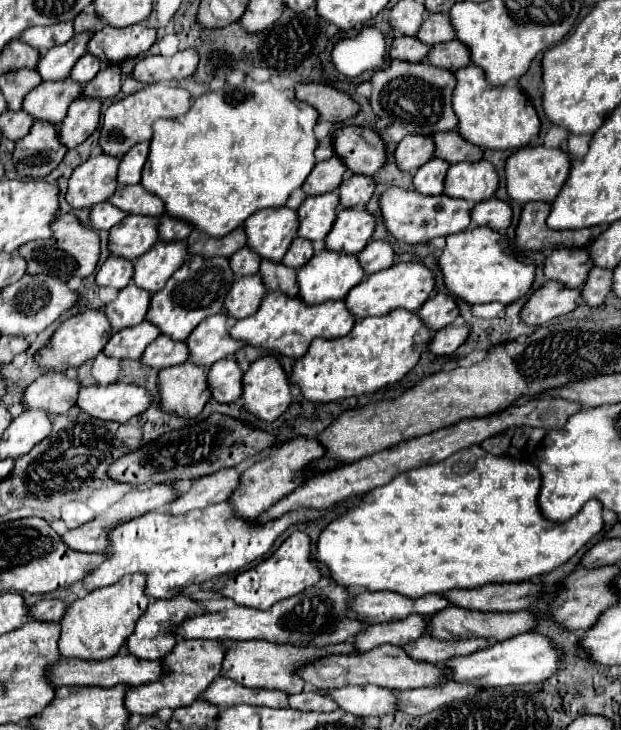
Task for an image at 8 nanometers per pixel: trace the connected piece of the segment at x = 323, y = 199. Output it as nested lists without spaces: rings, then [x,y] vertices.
[[[336,192],[308,196],[298,208],[298,236],[310,242],[322,242],[334,224],[338,204]]]

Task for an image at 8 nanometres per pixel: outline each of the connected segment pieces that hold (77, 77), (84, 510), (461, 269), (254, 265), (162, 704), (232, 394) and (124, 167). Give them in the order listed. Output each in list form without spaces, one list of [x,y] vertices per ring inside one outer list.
[[[84,54],[84,56],[74,64],[70,78],[72,78],[76,84],[86,84],[86,82],[90,82],[90,80],[98,74],[100,68],[102,68],[102,64],[98,62],[98,58],[94,58],[92,54]]]
[[[78,500],[78,502],[68,502],[66,506],[62,506],[62,520],[68,528],[78,528],[86,522],[90,522],[96,514],[86,506],[86,502]]]
[[[468,228],[458,234],[446,236],[446,246],[438,258],[438,268],[444,276],[446,288],[468,304],[502,302],[510,304],[524,296],[534,282],[534,264],[518,262],[508,256],[498,244],[500,234],[490,228]]]
[[[242,248],[238,250],[232,258],[230,258],[230,268],[234,272],[236,278],[242,278],[242,276],[252,276],[252,274],[258,274],[258,266],[260,266],[260,258],[258,254],[254,254],[250,248]]]
[[[178,640],[172,652],[164,658],[164,666],[170,674],[158,682],[142,684],[130,688],[126,694],[126,708],[130,714],[156,714],[160,708],[182,708],[198,700],[204,690],[220,676],[224,658],[224,644],[222,642],[202,642],[202,640]]]
[[[234,358],[218,360],[208,370],[208,388],[216,402],[236,402],[242,394],[242,370]]]
[[[140,142],[132,150],[128,150],[118,166],[118,178],[116,178],[118,184],[122,184],[122,186],[138,184],[146,156],[148,156],[148,142]]]

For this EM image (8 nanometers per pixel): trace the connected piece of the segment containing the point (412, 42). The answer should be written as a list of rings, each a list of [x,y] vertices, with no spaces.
[[[396,36],[390,48],[390,58],[398,58],[398,60],[406,60],[406,62],[418,62],[424,60],[428,54],[430,46],[418,42],[418,38],[414,36]]]

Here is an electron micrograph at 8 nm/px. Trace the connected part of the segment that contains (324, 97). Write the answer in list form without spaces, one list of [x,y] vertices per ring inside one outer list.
[[[296,84],[294,86],[296,98],[302,102],[308,102],[316,108],[320,122],[344,122],[350,120],[358,112],[358,104],[350,100],[344,92],[334,90],[330,86],[322,84]]]

